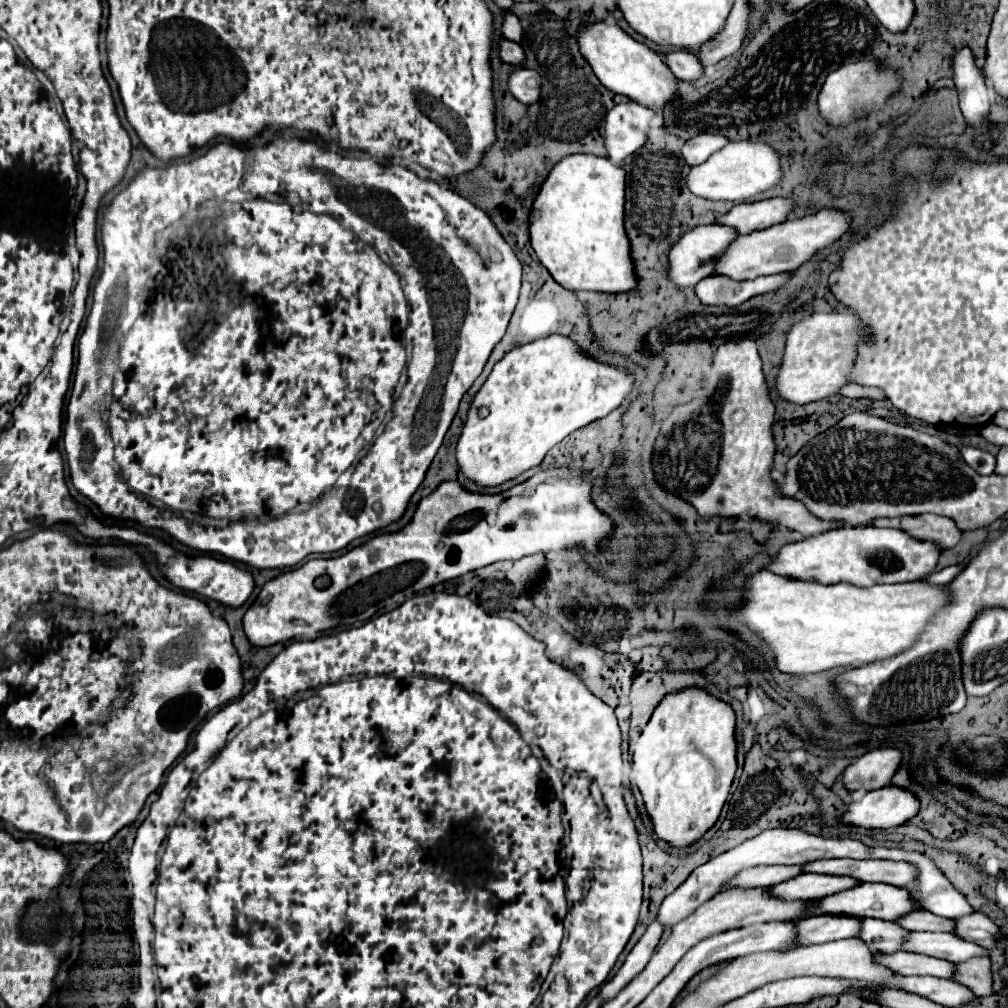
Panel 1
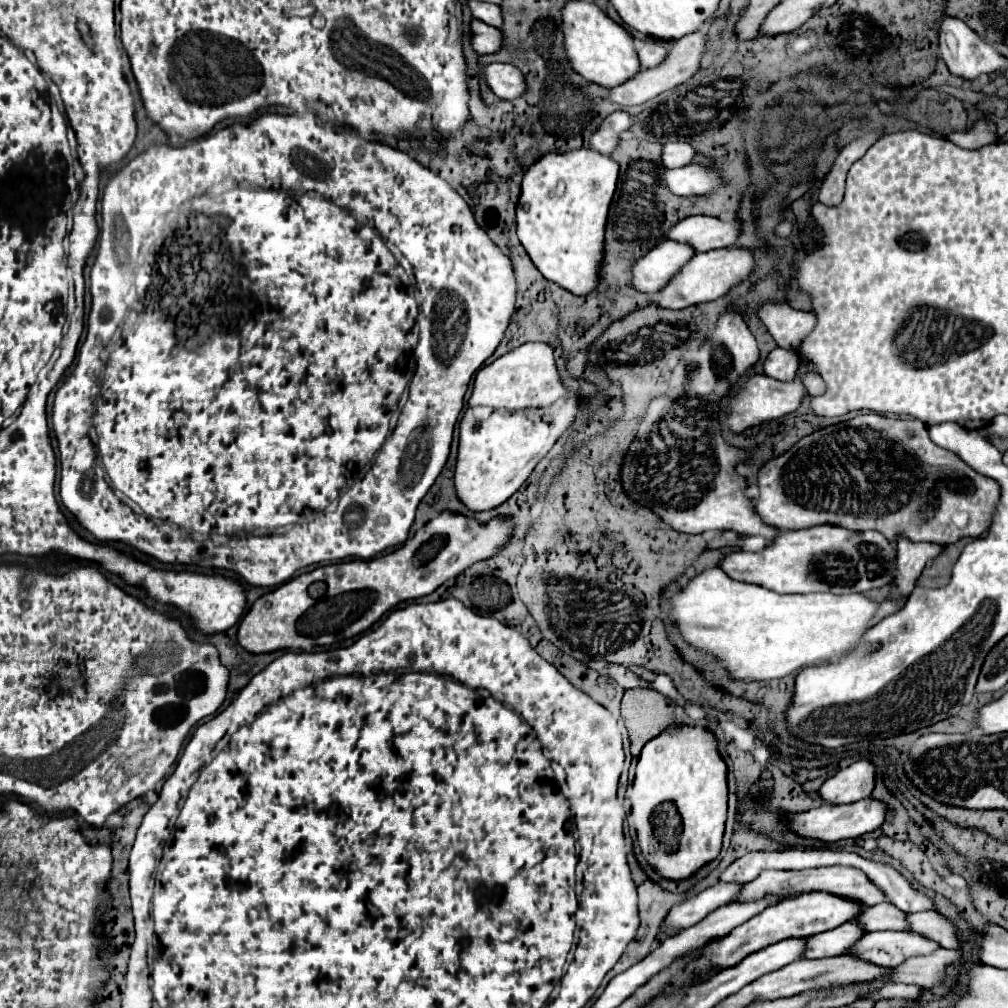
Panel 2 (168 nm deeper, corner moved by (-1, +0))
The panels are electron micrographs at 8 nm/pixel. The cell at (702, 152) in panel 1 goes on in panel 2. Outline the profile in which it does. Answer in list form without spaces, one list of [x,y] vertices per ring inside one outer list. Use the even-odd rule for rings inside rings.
[[[666,142],[662,148],[662,166],[664,168],[680,168],[692,162],[696,156],[694,148],[686,142]]]

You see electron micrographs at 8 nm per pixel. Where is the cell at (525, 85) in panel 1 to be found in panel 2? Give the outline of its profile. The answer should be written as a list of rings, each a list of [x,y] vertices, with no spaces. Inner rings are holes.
[[[488,64],[482,68],[482,72],[490,90],[502,100],[518,98],[526,90],[522,72],[518,72],[518,68],[512,64]]]

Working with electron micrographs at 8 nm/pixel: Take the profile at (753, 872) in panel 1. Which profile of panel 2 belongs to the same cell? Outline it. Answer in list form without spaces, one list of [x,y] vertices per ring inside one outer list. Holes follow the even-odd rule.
[[[718,882],[716,886],[696,894],[694,898],[682,902],[682,904],[676,904],[670,914],[666,916],[664,924],[662,924],[662,930],[668,930],[668,928],[690,928],[694,926],[698,920],[706,918],[710,912],[714,912],[714,908],[720,908],[722,904],[728,904],[740,890],[742,886],[740,884],[726,884],[726,882]]]

